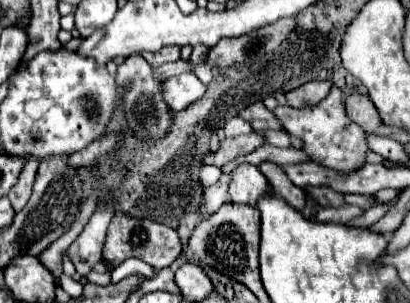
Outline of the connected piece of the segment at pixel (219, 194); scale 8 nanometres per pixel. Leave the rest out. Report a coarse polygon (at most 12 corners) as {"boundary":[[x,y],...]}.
{"boundary":[[223,173],[207,187],[201,203],[203,215],[215,213],[229,203],[231,173]]}

